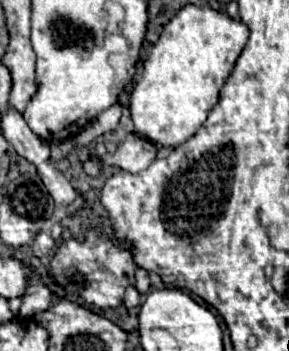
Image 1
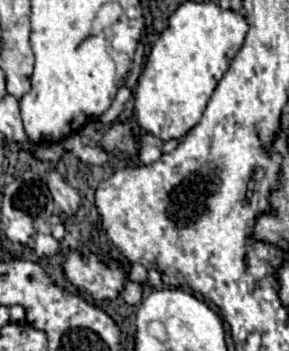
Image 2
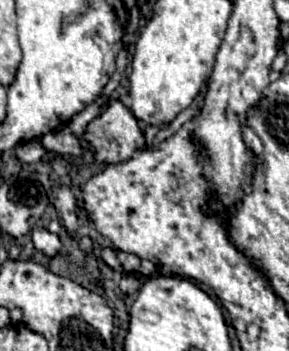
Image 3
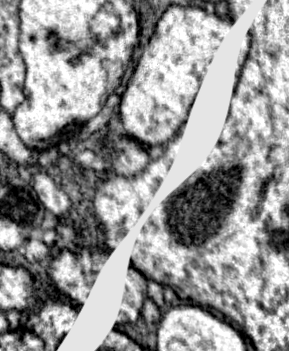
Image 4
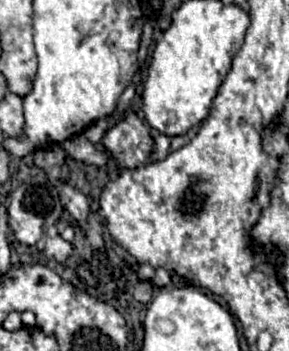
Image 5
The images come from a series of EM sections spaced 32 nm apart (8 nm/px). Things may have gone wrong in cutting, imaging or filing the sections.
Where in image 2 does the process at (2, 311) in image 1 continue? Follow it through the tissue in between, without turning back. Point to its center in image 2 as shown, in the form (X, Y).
(1, 317)

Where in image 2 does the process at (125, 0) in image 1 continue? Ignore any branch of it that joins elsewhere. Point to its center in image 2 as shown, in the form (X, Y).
(72, 87)

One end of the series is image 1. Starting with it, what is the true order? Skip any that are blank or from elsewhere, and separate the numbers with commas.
1, 4, 2, 5, 3

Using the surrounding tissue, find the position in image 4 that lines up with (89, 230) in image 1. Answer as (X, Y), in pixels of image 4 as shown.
(84, 237)

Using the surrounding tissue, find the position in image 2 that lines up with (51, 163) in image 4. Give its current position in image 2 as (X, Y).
(60, 157)

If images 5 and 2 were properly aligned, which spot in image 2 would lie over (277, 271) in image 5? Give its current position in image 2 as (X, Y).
(268, 274)

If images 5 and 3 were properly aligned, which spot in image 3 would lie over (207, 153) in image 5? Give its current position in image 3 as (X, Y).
(192, 144)

